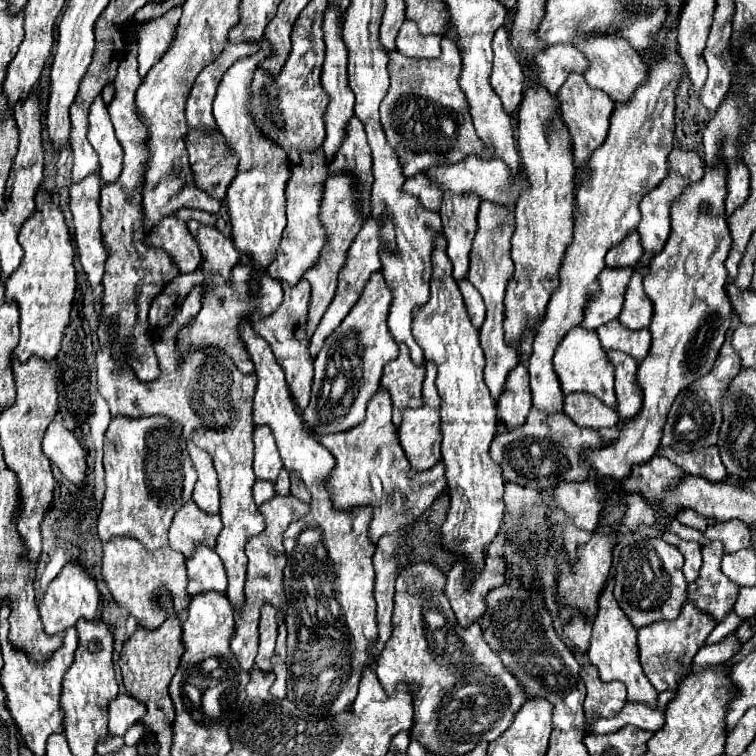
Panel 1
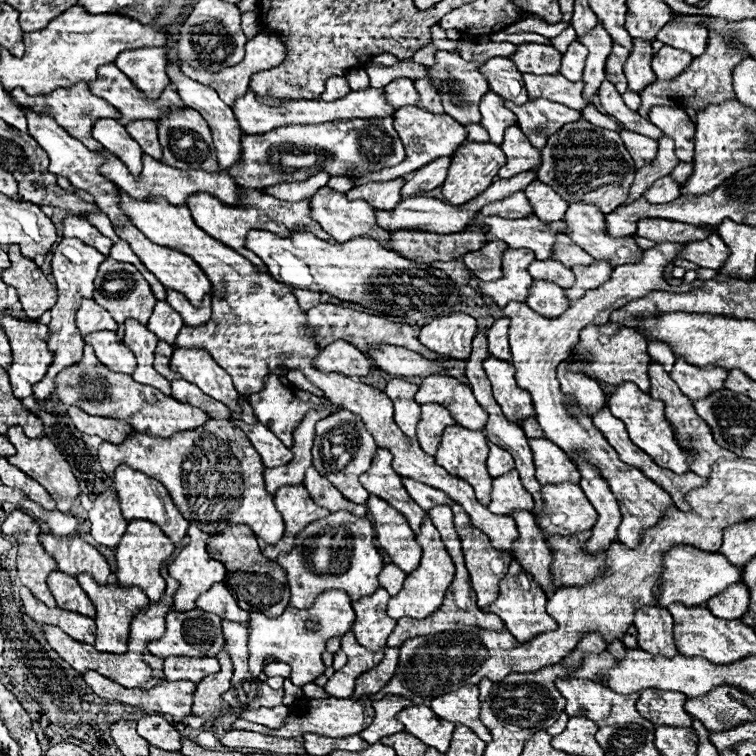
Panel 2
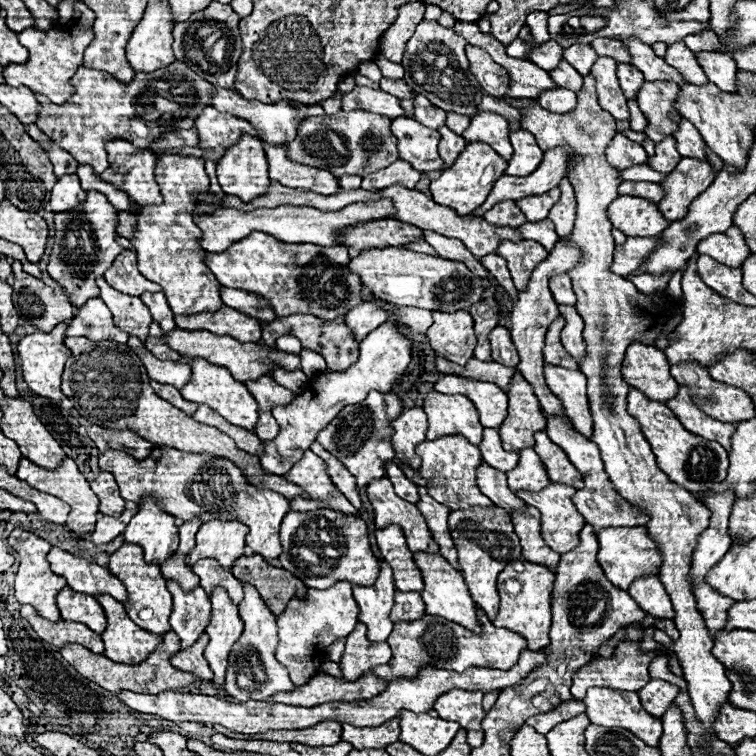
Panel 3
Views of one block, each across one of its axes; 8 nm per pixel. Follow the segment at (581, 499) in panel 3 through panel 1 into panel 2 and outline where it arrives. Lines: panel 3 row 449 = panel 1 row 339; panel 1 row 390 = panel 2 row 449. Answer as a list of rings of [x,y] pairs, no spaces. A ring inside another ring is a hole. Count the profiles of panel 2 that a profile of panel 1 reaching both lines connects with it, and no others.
[[[662,242],[656,248],[646,250],[642,262],[618,266],[612,272],[612,278],[608,282],[604,282],[598,290],[586,290],[586,294],[582,298],[572,300],[570,308],[560,318],[544,318],[544,316],[536,314],[534,310],[530,310],[524,302],[513,301],[505,308],[496,308],[490,302],[490,298],[484,298],[486,304],[490,306],[494,318],[502,318],[502,316],[512,318],[510,350],[512,350],[512,364],[516,368],[516,382],[520,388],[524,388],[532,394],[536,418],[538,418],[538,424],[542,426],[546,438],[550,442],[554,442],[556,446],[560,446],[570,458],[576,452],[582,452],[582,456],[590,464],[598,466],[602,476],[608,480],[614,496],[618,498],[620,512],[622,512],[622,528],[618,528],[618,540],[622,544],[626,544],[628,548],[638,546],[642,542],[644,530],[656,526],[666,516],[668,506],[670,508],[674,506],[672,496],[664,488],[654,484],[650,478],[646,478],[640,470],[634,470],[634,466],[626,466],[618,458],[616,450],[606,442],[606,438],[602,438],[602,434],[594,428],[594,424],[588,416],[584,416],[584,414],[578,414],[576,418],[568,416],[566,396],[560,392],[560,384],[556,380],[556,366],[568,358],[568,352],[570,352],[570,348],[576,346],[578,334],[584,326],[588,326],[592,322],[606,324],[608,316],[614,310],[655,290],[671,293],[684,293],[692,290],[691,284],[674,287],[666,284],[666,280],[662,278],[664,266],[674,260],[674,256],[678,254],[680,248],[682,248],[682,244]]]

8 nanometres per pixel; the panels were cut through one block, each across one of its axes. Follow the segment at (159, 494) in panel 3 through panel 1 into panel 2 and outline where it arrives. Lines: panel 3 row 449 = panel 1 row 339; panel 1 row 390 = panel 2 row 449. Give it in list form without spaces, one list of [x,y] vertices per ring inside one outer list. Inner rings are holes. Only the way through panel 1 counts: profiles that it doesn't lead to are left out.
[[[186,380],[172,382],[172,396],[178,402],[198,406],[210,420],[198,430],[178,432],[172,438],[150,438],[148,434],[138,434],[134,430],[122,444],[104,442],[98,450],[102,470],[112,476],[116,466],[128,464],[130,468],[160,480],[168,488],[182,516],[202,532],[218,534],[226,524],[246,524],[258,538],[276,544],[284,534],[282,516],[274,508],[274,496],[264,488],[262,460],[250,446],[246,434],[230,420],[228,406],[214,402],[214,398],[202,394],[198,386],[192,386]]]

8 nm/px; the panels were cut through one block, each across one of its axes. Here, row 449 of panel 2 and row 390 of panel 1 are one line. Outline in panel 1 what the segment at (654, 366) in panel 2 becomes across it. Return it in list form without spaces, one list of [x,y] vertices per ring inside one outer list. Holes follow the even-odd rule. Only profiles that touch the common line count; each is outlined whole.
[[[732,310],[732,314],[730,314],[730,328],[728,328],[728,332],[726,332],[726,340],[724,340],[724,344],[722,344],[718,356],[716,356],[716,360],[714,360],[712,370],[710,370],[706,376],[702,376],[702,378],[698,378],[696,382],[692,382],[688,388],[684,388],[684,390],[676,396],[676,400],[674,400],[670,412],[668,412],[666,424],[664,424],[664,428],[662,428],[662,442],[660,442],[658,450],[670,446],[670,448],[676,448],[678,452],[684,452],[684,450],[700,450],[700,448],[716,446],[716,442],[718,442],[718,426],[720,426],[720,416],[722,416],[720,398],[722,398],[722,394],[724,394],[724,390],[726,390],[730,378],[732,378],[734,374],[738,374],[738,370],[740,370],[740,356],[736,354],[736,350],[734,350],[732,344],[730,344],[732,330],[734,330],[738,324],[740,324],[740,318],[738,318],[738,314]],[[680,418],[696,420],[696,422],[694,422],[694,432],[696,432],[696,440],[694,440],[694,442],[684,442],[684,440],[680,438],[682,432],[676,430],[676,424],[678,424]]]

